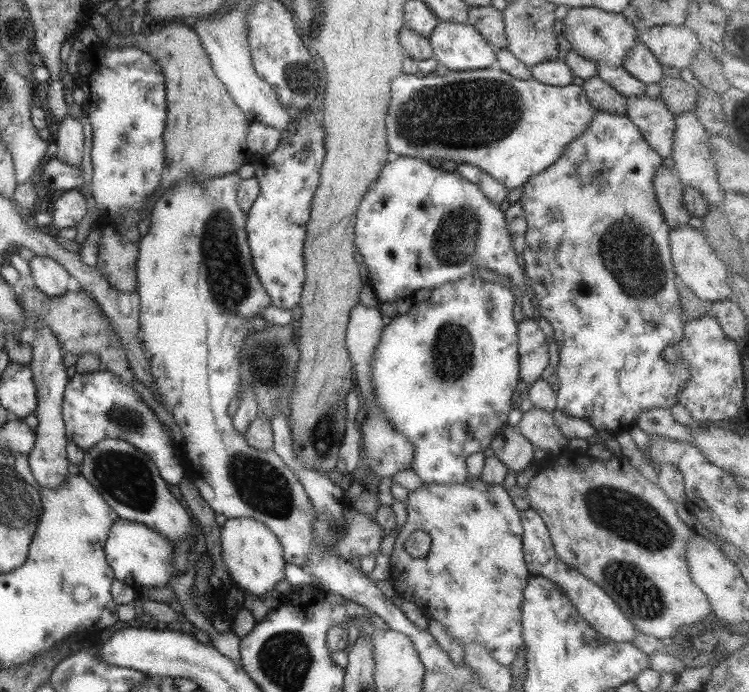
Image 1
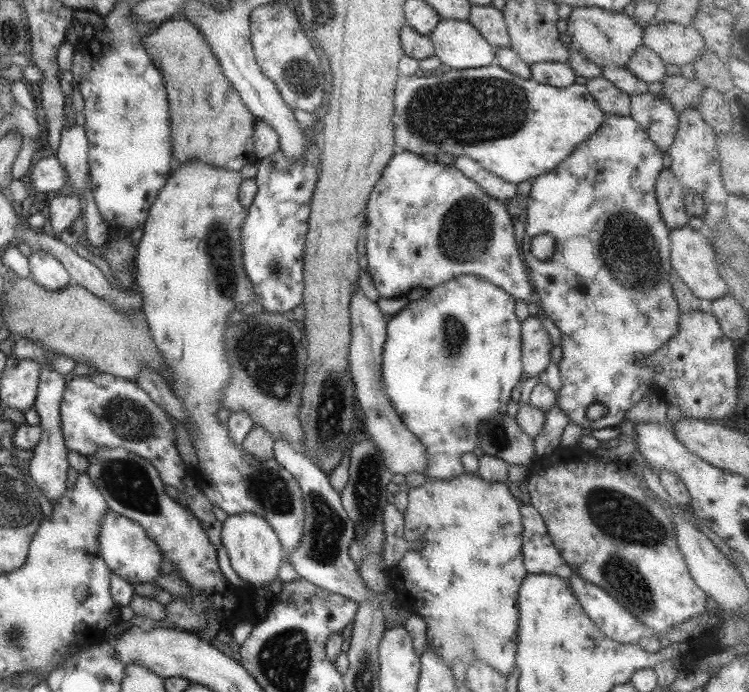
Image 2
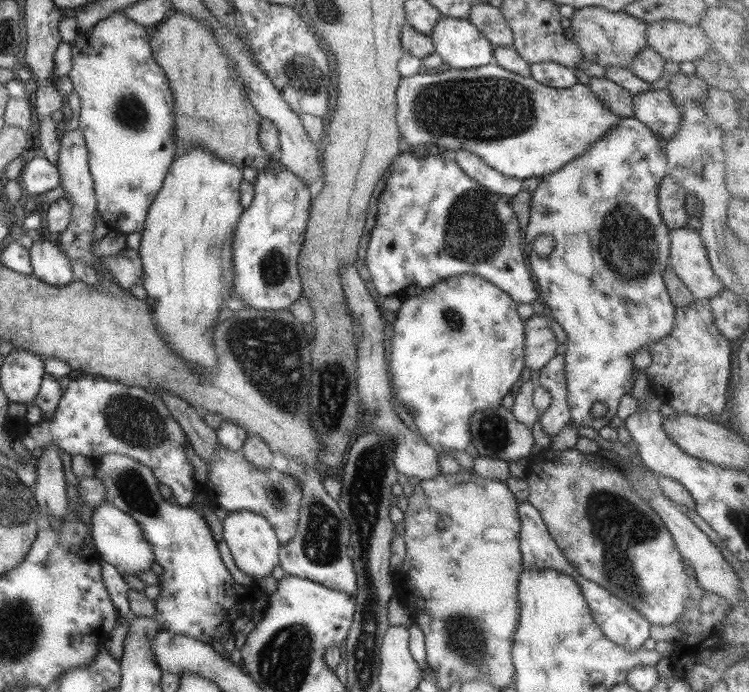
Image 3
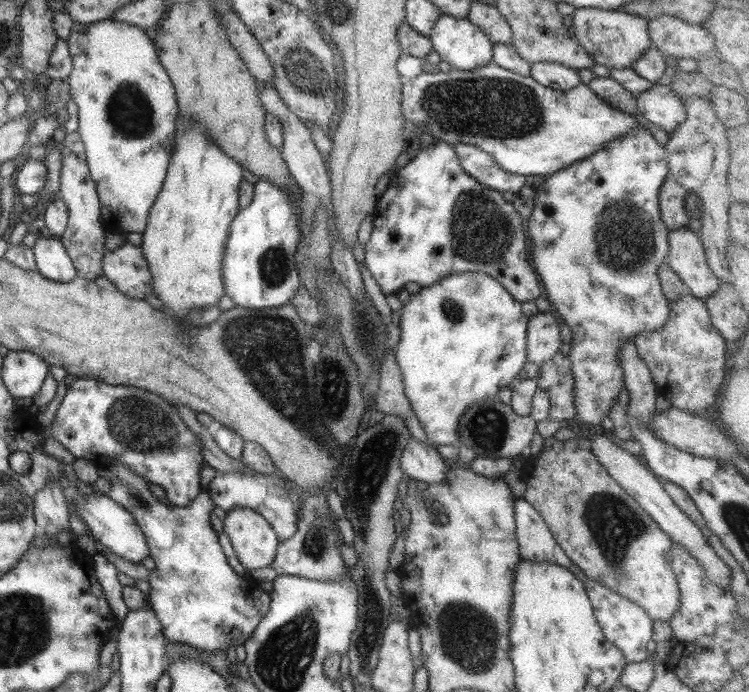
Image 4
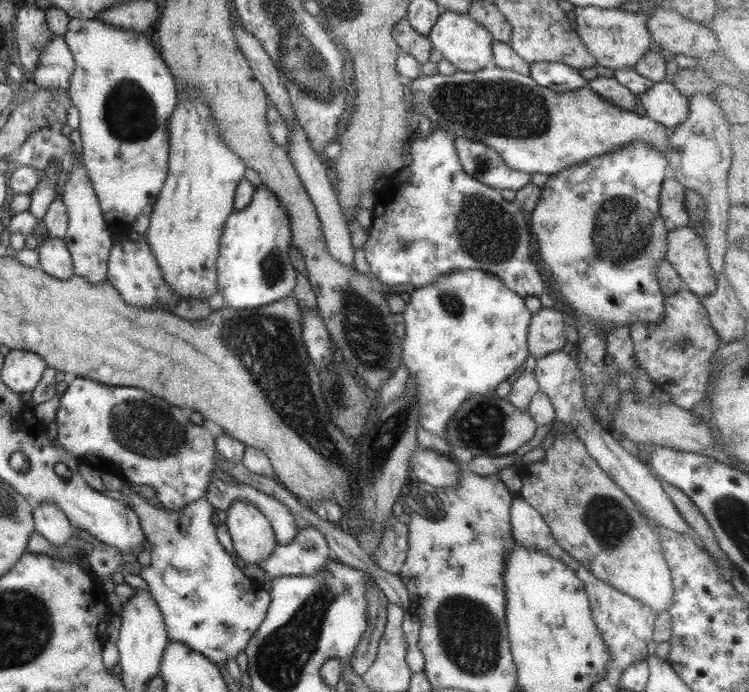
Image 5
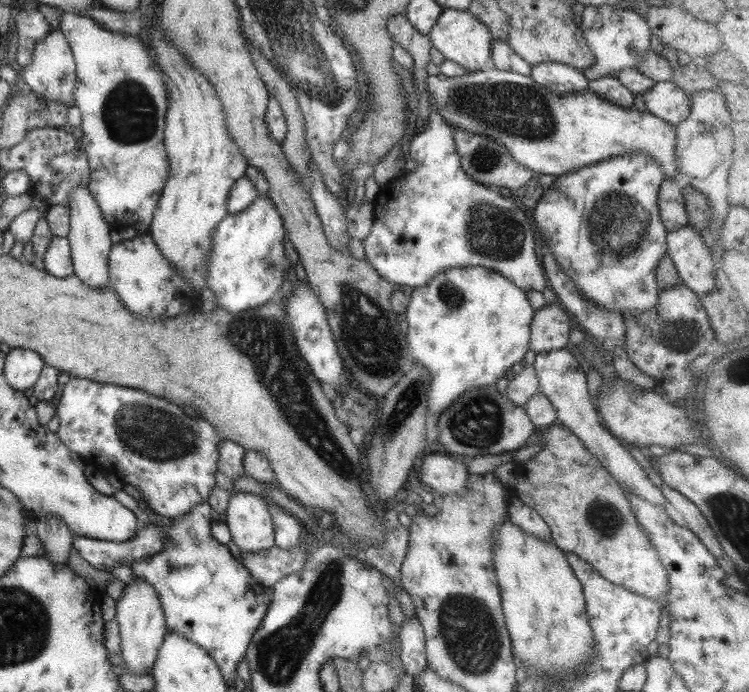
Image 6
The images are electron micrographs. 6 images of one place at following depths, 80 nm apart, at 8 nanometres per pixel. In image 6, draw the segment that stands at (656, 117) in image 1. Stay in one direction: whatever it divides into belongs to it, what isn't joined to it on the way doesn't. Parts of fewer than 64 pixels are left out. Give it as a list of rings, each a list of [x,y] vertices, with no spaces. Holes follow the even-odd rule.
[[[671,80],[654,83],[649,90],[640,94],[638,102],[643,110],[674,126],[691,112],[688,96]]]

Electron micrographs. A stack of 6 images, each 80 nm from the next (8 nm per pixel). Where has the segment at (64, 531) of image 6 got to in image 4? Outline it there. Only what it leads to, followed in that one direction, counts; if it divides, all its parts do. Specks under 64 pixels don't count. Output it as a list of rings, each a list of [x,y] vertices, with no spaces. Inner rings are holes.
[[[55,481],[45,483],[32,502],[34,523],[48,538],[53,539],[58,532],[69,529],[67,504]]]

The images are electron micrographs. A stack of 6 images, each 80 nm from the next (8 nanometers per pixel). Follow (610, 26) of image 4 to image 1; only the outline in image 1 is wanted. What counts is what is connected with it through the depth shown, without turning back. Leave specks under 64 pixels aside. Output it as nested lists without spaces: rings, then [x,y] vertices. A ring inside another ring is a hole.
[[[593,7],[589,8],[572,8],[569,9],[565,18],[562,20],[563,31],[561,35],[569,41],[570,48],[581,58],[599,64],[601,62],[609,67],[622,67],[622,61],[627,56],[633,45],[636,43],[638,32],[633,26],[622,16],[621,13],[613,14],[597,10]]]

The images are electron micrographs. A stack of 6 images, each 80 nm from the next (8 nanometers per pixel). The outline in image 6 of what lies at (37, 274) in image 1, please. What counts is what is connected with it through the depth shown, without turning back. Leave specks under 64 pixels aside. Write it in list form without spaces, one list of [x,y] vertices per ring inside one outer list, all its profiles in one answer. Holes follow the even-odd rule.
[[[52,237],[47,250],[42,256],[43,271],[55,278],[65,278],[73,275],[70,246],[67,237]]]

